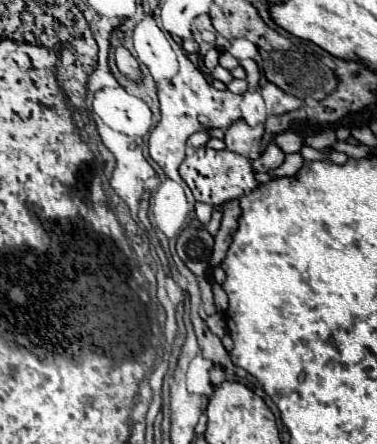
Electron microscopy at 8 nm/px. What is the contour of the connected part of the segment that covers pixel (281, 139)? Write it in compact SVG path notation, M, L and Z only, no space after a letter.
M281 132L281 134L275 134L275 140L273 140L283 152L299 152L299 148L303 146L303 138L299 134L293 134L293 132Z

